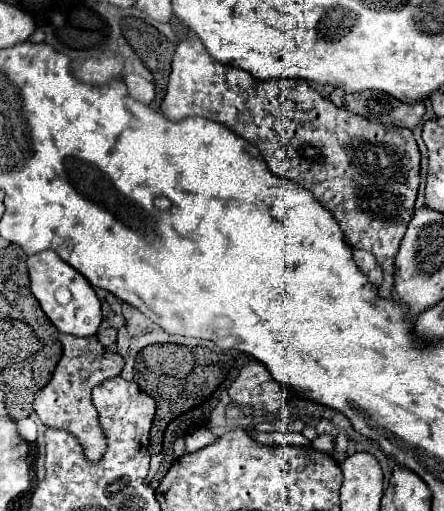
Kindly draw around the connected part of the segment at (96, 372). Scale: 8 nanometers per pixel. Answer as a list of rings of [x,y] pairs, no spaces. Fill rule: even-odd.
[[[60,334],[60,342],[62,342],[62,358],[60,358],[48,386],[36,394],[34,410],[46,426],[74,434],[84,448],[86,460],[96,464],[106,452],[106,438],[104,438],[104,432],[98,422],[98,412],[90,400],[90,392],[96,384],[100,384],[112,376],[118,376],[124,368],[124,360],[120,354],[108,352],[98,342],[96,336],[78,338],[78,336]]]

